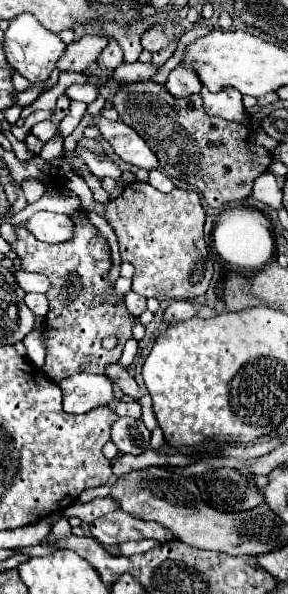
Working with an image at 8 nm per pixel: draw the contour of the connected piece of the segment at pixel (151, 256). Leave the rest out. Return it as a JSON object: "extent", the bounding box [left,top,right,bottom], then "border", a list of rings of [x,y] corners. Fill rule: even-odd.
{"extent":[105,183,213,301],"border":[[[129,183],[117,199],[105,207],[107,223],[113,227],[121,259],[135,267],[133,291],[157,301],[197,299],[205,295],[213,263],[209,263],[207,243],[203,239],[205,209],[197,191],[175,189],[161,193],[149,183]]]}

